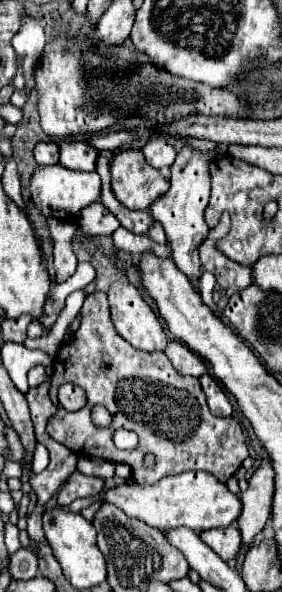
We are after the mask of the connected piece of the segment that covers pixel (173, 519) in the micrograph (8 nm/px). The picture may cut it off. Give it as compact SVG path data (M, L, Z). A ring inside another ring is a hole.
M184 472L178 476L166 476L152 486L120 484L108 492L106 502L114 502L130 518L138 518L158 530L186 526L196 534L210 528L226 528L242 512L240 498L232 494L226 488L226 484L218 482L214 476L206 472Z

